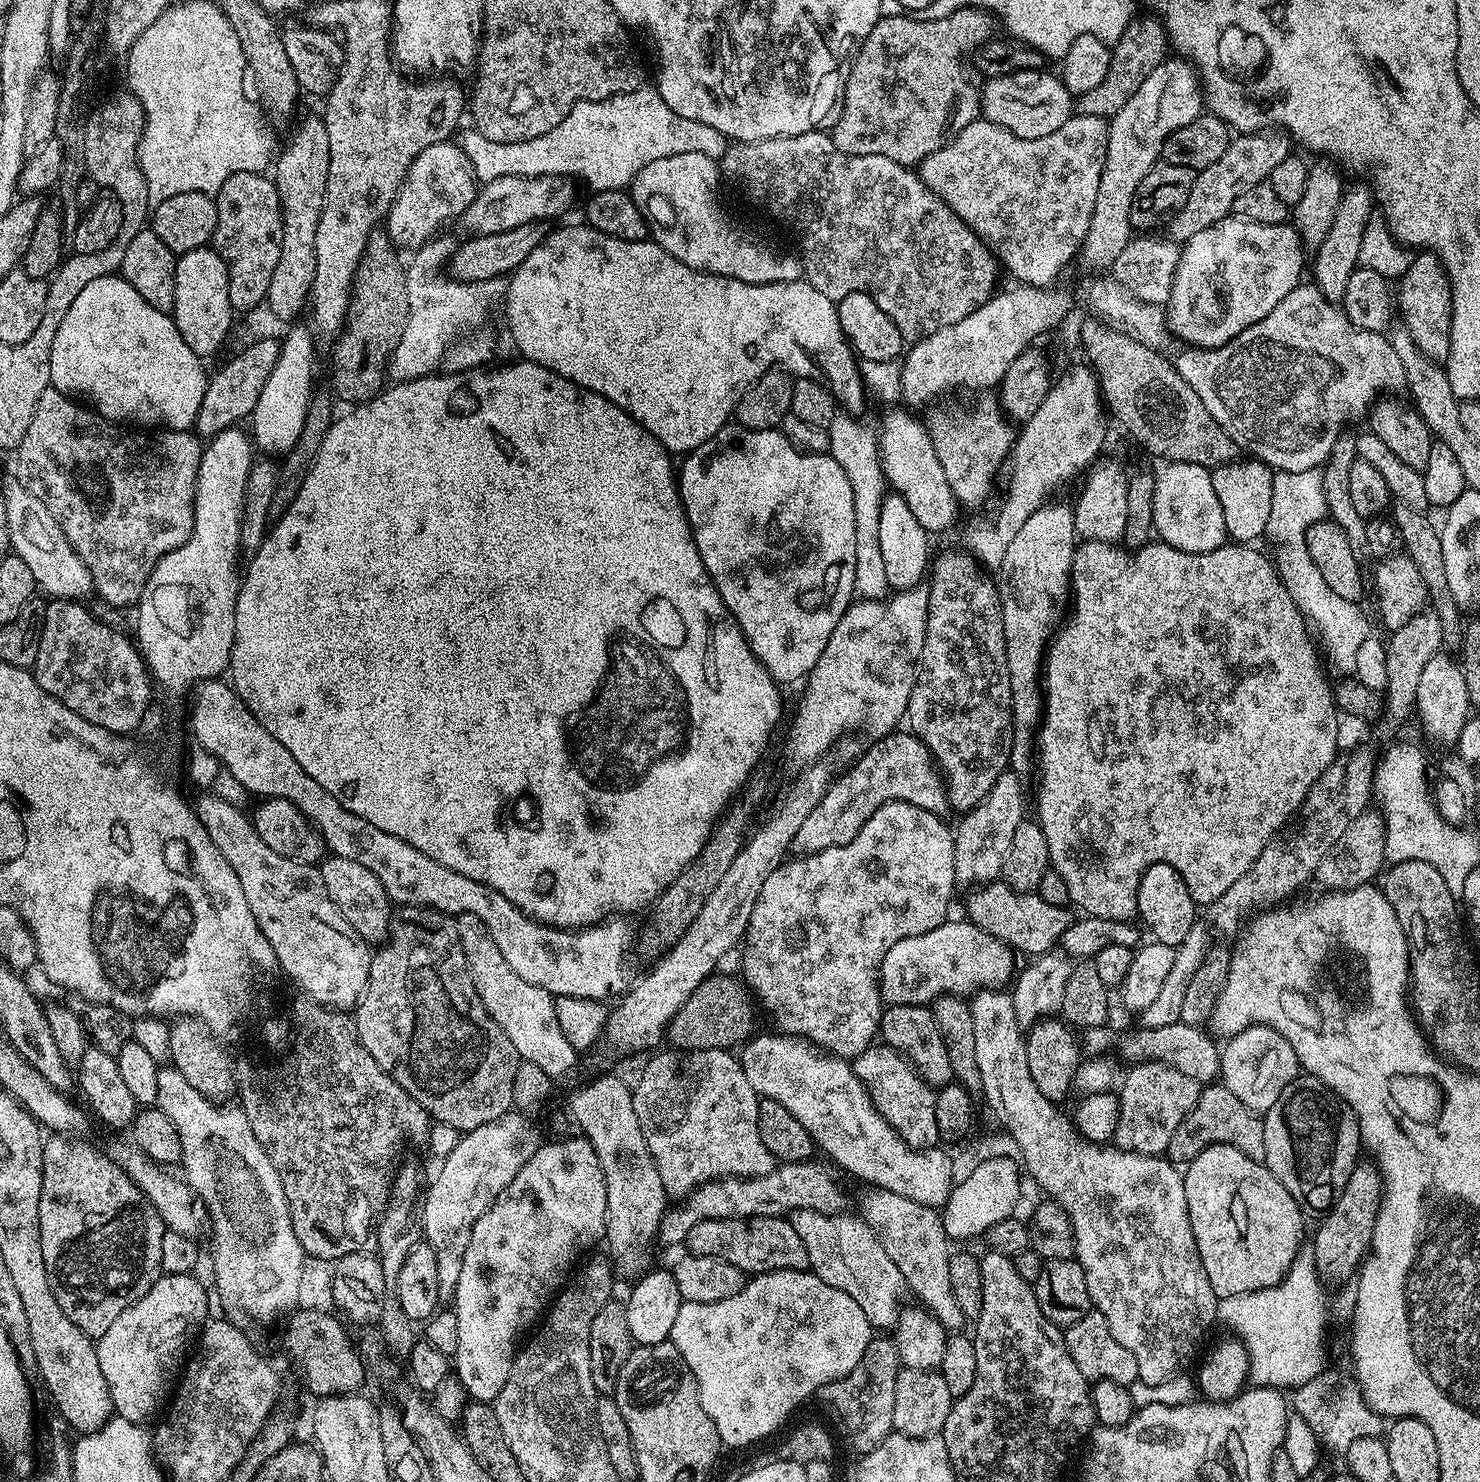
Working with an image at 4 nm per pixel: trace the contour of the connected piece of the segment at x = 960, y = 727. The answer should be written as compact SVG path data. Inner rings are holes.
M967 551L944 552L935 557L930 570L932 584L927 587L926 642L922 646L916 685L910 694L906 713L907 727L930 750L944 778L948 803L960 814L981 804L1012 759L1014 717L1002 606L997 585L993 581L991 584L983 574L981 565Z

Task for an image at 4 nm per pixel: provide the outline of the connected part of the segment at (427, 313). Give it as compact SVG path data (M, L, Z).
M437 235L424 247L415 249L413 256L416 257L412 264L410 260L407 265L408 319L404 321L402 338L388 360L387 375L393 381L417 380L433 375L439 369L436 367L441 366L447 357L449 349L461 339L460 334L482 323L488 311L505 299L506 284L503 279L462 282L446 274L444 267L452 257L458 240L457 237L444 235Z

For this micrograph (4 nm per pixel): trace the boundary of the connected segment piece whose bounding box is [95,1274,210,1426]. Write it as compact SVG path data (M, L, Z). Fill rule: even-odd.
M192 1274L161 1275L160 1279L154 1282L154 1286L150 1286L148 1293L134 1306L122 1310L122 1314L118 1314L118 1322L112 1323L110 1330L106 1330L106 1334L102 1334L95 1341L98 1363L102 1366L106 1386L110 1386L110 1398L115 1415L121 1416L126 1422L134 1422L141 1426L149 1423L147 1420L159 1410L160 1403L164 1400L163 1392L168 1387L171 1389L177 1379L178 1368L176 1372L175 1366L172 1365L176 1355L188 1343L193 1343L194 1337L209 1319L208 1292L195 1280L196 1278Z

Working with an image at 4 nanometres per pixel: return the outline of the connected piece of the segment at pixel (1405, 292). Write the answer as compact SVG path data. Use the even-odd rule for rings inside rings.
M1420 250L1410 262L1410 270L1398 281L1398 316L1402 326L1410 334L1414 346L1437 362L1447 361L1450 354L1450 330L1452 329L1452 287L1440 259L1431 250Z

